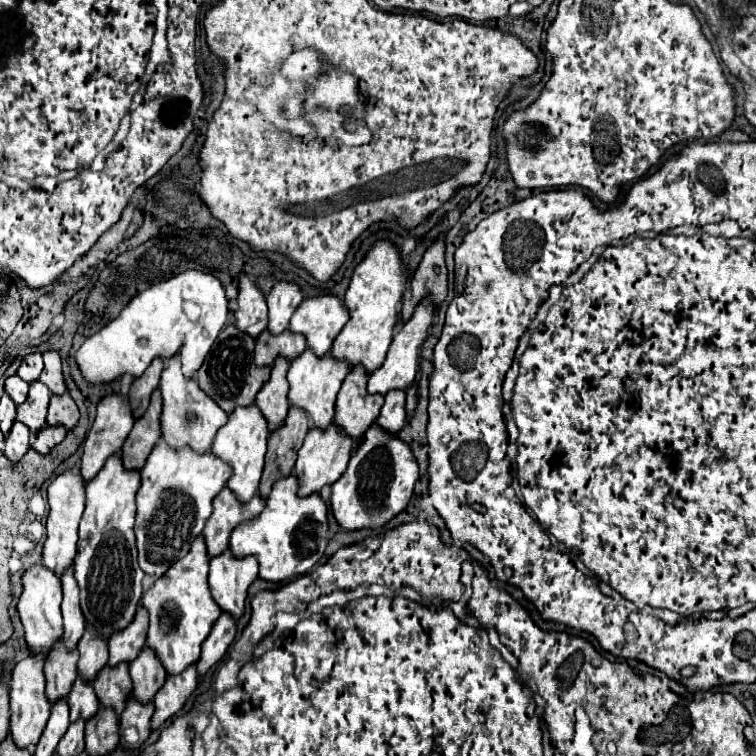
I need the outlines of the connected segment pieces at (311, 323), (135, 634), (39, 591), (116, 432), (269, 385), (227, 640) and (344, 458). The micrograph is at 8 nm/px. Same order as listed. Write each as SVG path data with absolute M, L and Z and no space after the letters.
M323 294L305 298L289 322L291 332L301 332L307 336L307 346L313 348L317 356L329 352L335 336L341 332L349 320L349 310L339 296Z
M137 606L137 616L129 624L129 628L123 628L121 632L115 632L109 638L109 666L115 666L119 662L131 662L137 658L141 648L145 646L145 632L149 628L149 612Z
M37 562L31 568L23 572L23 592L19 596L19 616L25 628L25 640L31 652L47 654L51 644L63 634L63 622L61 622L61 600L63 600L63 588L61 578L55 572L49 572L49 568L43 568L45 564Z
M109 394L97 404L97 418L83 444L81 474L87 482L103 468L111 454L121 450L133 422L133 416L129 416L129 396Z
M277 360L277 364L273 364L269 382L265 382L265 388L261 388L261 392L257 394L257 406L267 418L269 430L275 430L277 426L281 426L289 410L289 402L285 400L285 392L289 392L289 384L285 384L287 368L289 368L289 362Z
M223 612L219 618L217 618L217 624L211 628L205 644L203 644L203 650L201 650L201 658L197 662L197 672L199 676L203 676L213 664L221 662L223 656L227 654L227 648L231 646L231 642L235 640L235 620Z
M335 424L325 428L325 432L321 432L321 428L309 428L295 464L295 474L301 480L299 496L309 496L313 492L319 492L325 484L333 484L345 472L347 462L351 458L351 448L353 442Z

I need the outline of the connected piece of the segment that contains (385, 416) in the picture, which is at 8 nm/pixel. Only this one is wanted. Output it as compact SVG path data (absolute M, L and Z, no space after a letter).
M405 390L397 392L387 392L385 394L385 404L381 408L381 414L377 418L377 424L383 426L385 430L397 434L403 424L405 424Z

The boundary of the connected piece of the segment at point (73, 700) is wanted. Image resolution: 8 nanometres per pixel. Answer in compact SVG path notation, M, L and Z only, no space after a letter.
M77 676L69 696L67 696L69 708L71 708L71 722L75 722L77 718L91 718L97 714L99 710L99 700L93 688L91 680L85 680L81 676Z

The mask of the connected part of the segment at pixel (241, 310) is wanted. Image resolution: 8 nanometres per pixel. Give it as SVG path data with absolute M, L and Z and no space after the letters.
M239 274L239 296L237 296L237 328L257 338L267 328L267 302L265 294L259 290L259 286L245 274Z

